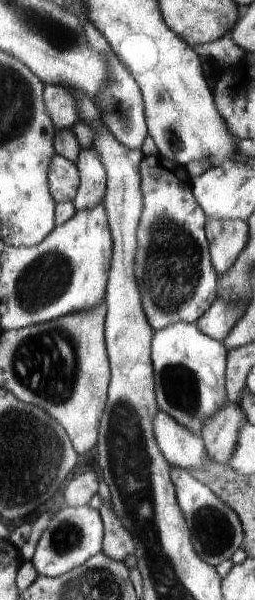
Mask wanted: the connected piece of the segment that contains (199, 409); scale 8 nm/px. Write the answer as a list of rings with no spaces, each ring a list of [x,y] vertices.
[[[170,323],[152,337],[152,363],[155,365],[156,399],[161,410],[203,437],[202,423],[221,409],[229,399],[227,386],[228,349],[211,339],[198,325]]]

